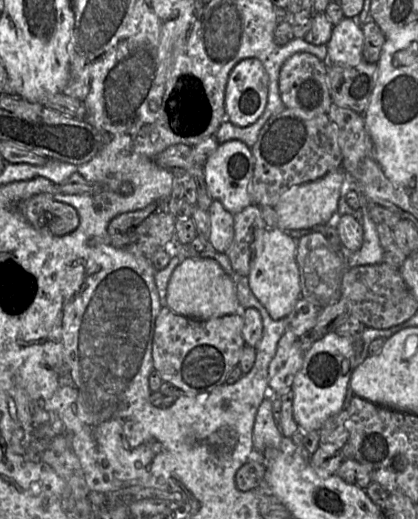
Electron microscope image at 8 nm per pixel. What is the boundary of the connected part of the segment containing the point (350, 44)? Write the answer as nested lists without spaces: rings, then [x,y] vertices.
[[[344,17],[332,29],[326,44],[327,61],[338,66],[357,66],[363,60],[364,36],[357,18]]]

